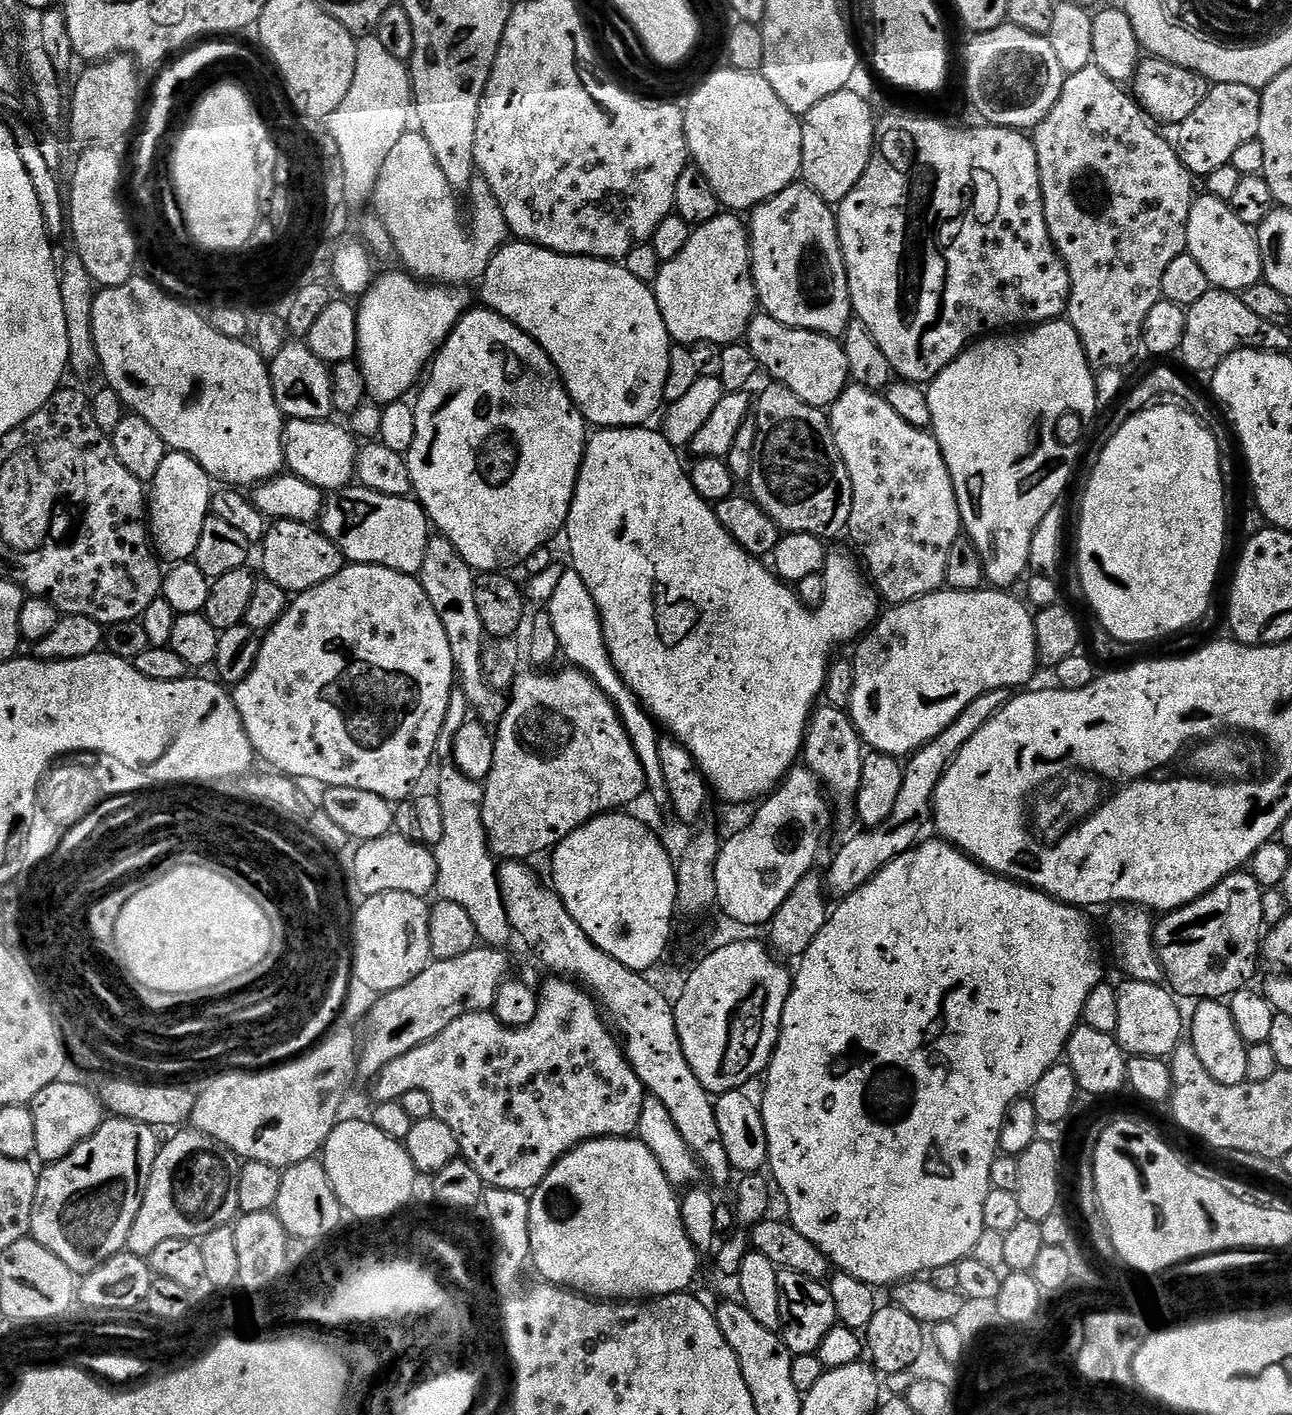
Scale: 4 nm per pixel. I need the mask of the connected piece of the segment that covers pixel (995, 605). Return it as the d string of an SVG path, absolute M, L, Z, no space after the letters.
M946 588L938 592L932 592L929 596L923 596L916 600L907 600L905 604L889 607L877 619L867 635L855 645L855 648L857 648L852 669L854 674L854 694L852 695L852 706L850 709L854 726L860 732L860 739L864 741L871 751L885 752L897 758L907 758L913 752L918 751L924 744L928 744L934 738L938 738L938 734L942 734L942 730L946 730L946 726L950 726L950 722L954 722L954 718L958 718L958 714L962 714L962 710L966 710L966 706L970 706L970 702L974 702L974 698L978 698L990 690L998 690L999 688L1020 690L1025 686L1031 685L1028 683L1031 682L1036 668L1038 669L1036 635L1032 625L1034 616L1026 607L1023 599L1020 599L1021 601L1015 600L1014 597L1008 595L1012 594L993 588L976 589L974 591L954 591Z

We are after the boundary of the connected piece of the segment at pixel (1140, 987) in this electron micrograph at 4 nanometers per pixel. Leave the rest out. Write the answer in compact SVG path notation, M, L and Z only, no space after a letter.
M1128 980L1125 988L1119 989L1118 1026L1114 1033L1125 1053L1132 1056L1168 1058L1182 1043L1186 1032L1186 1020L1180 1017L1177 997L1167 987L1141 980Z

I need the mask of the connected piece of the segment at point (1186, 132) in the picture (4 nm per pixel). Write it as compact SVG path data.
M1238 82L1213 84L1206 98L1175 129L1174 147L1182 166L1193 177L1207 178L1221 166L1233 163L1236 155L1258 137L1258 121L1262 118L1260 92Z

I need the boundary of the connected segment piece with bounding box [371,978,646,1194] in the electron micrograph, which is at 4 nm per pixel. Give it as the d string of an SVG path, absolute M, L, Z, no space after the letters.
M548 979L552 980L546 981L538 988L538 1014L534 1022L530 1022L524 1028L507 1028L492 1012L471 1012L450 1022L450 1026L446 1026L446 1030L442 1030L442 1034L438 1034L433 1040L422 1042L422 1046L414 1046L414 1050L394 1058L394 1062L386 1065L371 1081L373 1101L376 1104L400 1101L410 1090L422 1090L423 1093L427 1093L427 1097L433 1102L432 1115L437 1120L446 1122L450 1130L454 1130L454 1138L458 1138L460 1156L466 1162L470 1162L474 1170L478 1170L478 1178L482 1178L488 1188L531 1193L533 1188L540 1185L542 1178L546 1178L548 1171L576 1145L584 1144L587 1140L600 1140L603 1136L631 1137L640 1126L642 1106L646 1099L644 1084L638 1078L638 1074L634 1074L630 1062L624 1057L621 1041L614 1035L613 1029L606 1026L600 1005L596 1003L591 992L577 986L571 979Z

